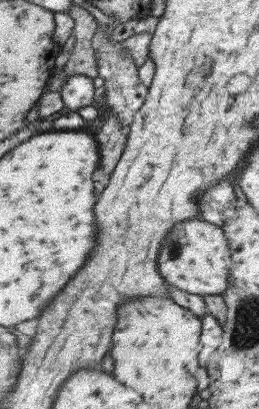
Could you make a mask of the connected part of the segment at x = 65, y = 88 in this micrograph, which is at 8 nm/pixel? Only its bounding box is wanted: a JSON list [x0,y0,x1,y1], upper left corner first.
[58,72,96,111]

